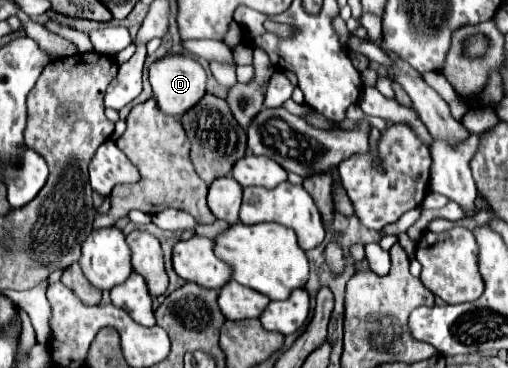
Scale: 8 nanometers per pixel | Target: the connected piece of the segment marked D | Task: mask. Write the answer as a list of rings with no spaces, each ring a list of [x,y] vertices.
[[[166,54],[152,62],[150,66],[150,84],[154,90],[154,98],[158,100],[158,106],[162,112],[180,118],[182,112],[188,112],[200,96],[206,92],[206,72],[200,66],[200,62],[186,54]]]

